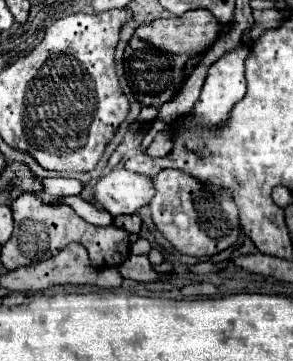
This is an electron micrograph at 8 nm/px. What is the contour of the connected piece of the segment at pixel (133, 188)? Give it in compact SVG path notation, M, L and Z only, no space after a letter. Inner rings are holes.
M124 167L112 169L94 185L94 205L112 217L136 213L154 195L152 179Z

